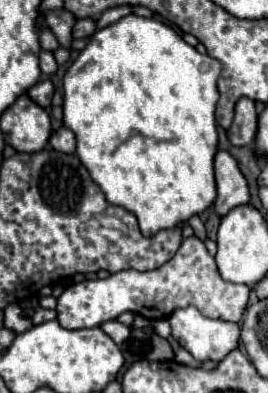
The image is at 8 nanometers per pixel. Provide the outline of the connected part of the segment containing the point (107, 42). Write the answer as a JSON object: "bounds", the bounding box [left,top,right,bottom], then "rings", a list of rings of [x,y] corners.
{"bounds":[63,16,223,236],"rings":[[[125,16],[119,22],[95,32],[91,42],[79,54],[79,58],[71,64],[63,78],[63,124],[75,132],[77,138],[77,156],[83,166],[89,170],[95,184],[103,190],[107,200],[115,206],[123,206],[133,212],[139,220],[139,228],[145,236],[153,236],[159,230],[171,230],[195,214],[205,212],[217,198],[215,176],[213,176],[213,158],[217,152],[217,122],[215,122],[215,106],[219,100],[217,78],[223,70],[223,64],[207,54],[199,54],[193,46],[189,46],[171,26],[157,18],[141,18],[141,16]]]}

